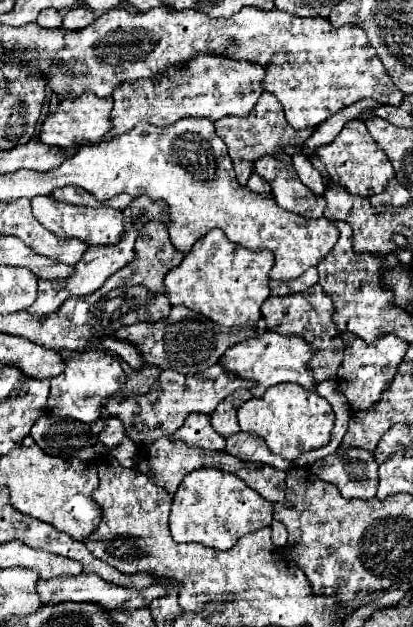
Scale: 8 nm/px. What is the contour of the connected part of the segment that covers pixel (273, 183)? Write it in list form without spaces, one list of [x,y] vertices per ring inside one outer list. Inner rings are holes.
[[[277,152],[265,154],[253,162],[253,170],[269,182],[275,202],[289,212],[305,218],[321,218],[325,212],[325,200],[317,198],[297,176],[291,156]]]

